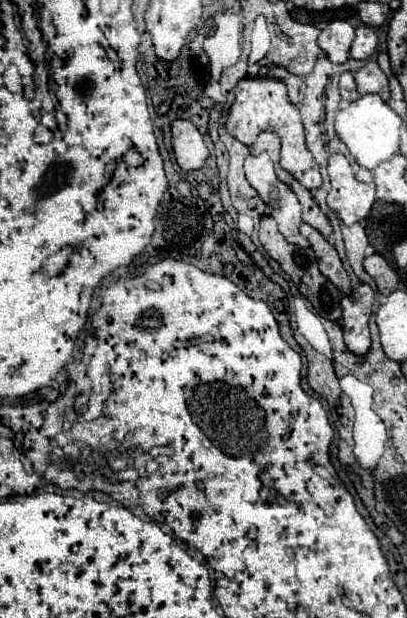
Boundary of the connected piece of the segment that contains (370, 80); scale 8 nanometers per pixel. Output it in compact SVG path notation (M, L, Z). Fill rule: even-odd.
M370 60L364 68L360 68L358 72L354 72L354 78L356 78L356 84L358 84L358 92L360 92L360 94L376 92L376 94L380 94L384 100L390 98L388 78L386 78L386 74L380 70L378 62Z

